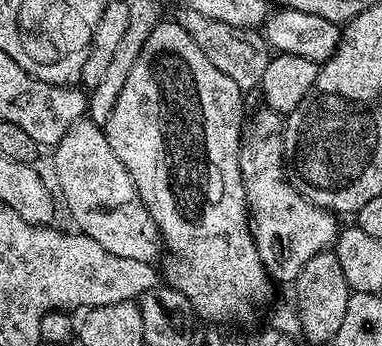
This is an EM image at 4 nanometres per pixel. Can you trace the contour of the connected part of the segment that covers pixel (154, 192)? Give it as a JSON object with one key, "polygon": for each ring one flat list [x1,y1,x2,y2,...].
{"polygon":[[167,18,156,24,145,38,145,46,141,46,141,54,137,54,137,62,133,62,133,70,129,70,129,78,125,78,125,87,121,89,121,95,117,98,117,106,113,106,113,114,109,114,105,125,107,141,109,146,113,146,113,154,117,154,125,170,129,170,129,178,133,178,137,186,137,194,141,202,145,202,153,222,159,227,159,235,163,237,166,251,168,253,171,251,175,255,167,264,167,272,165,268,166,283,176,288,181,294,185,294,185,298,189,298,196,317,203,322,227,322,223,320,229,319,230,316,239,316,242,312,249,311,251,304,261,304,269,299,271,287,273,287,273,281,267,275,255,245,253,224,249,219,247,207,247,195,241,178,239,135,245,119,243,96,245,96,244,89,239,88,237,82,229,78,229,74,221,74,221,70,217,70,217,66,213,66,213,62,205,58,201,46,197,46,197,42,193,42,193,38,189,38,189,34,181,30,179,23]]}

